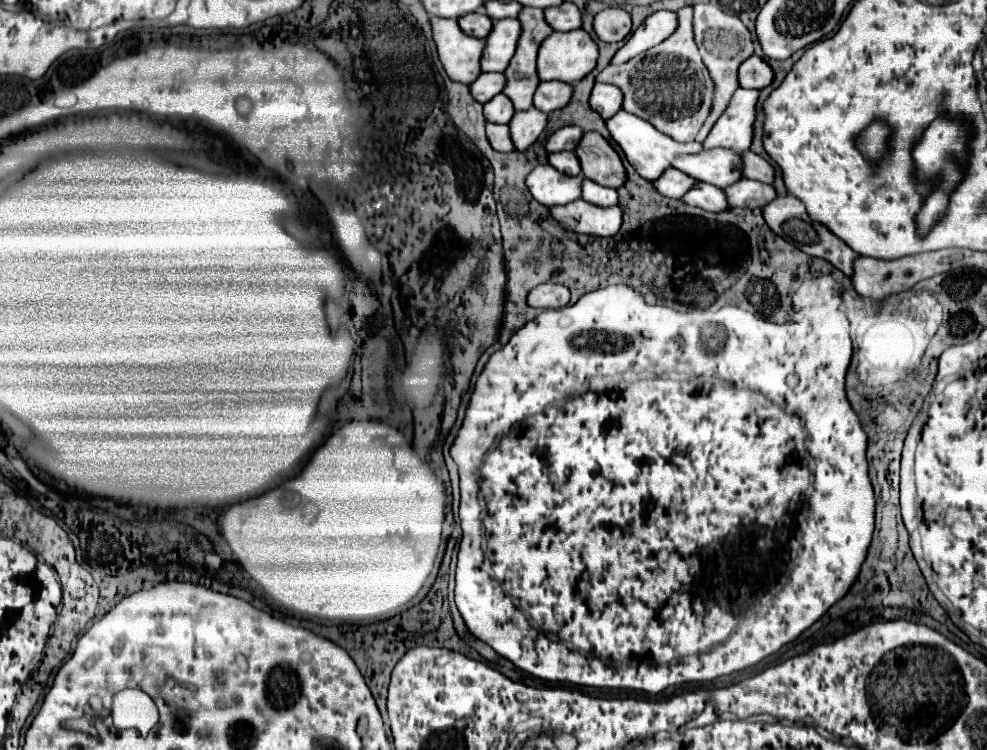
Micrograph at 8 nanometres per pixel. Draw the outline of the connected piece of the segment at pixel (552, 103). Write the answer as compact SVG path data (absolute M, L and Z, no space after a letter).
M553 80L553 82L541 82L539 88L535 90L533 106L549 114L553 110L563 108L571 100L571 94L573 94L573 86L571 84L557 82L557 80Z

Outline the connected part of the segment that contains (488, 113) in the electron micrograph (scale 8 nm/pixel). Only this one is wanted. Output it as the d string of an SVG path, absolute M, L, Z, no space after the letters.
M505 94L493 96L487 104L483 104L483 114L487 118L487 122L495 122L495 124L509 124L511 116L513 116L515 108L511 104L511 100Z

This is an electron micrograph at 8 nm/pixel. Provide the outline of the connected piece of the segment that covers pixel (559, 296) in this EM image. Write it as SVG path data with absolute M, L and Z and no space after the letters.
M551 282L535 286L527 296L527 304L541 310L563 308L567 306L567 302L569 302L569 290L561 284L551 284Z

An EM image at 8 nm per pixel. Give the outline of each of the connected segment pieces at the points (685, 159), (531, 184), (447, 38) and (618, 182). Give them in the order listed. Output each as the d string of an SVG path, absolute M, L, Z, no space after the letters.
M725 148L677 156L675 160L671 160L671 166L687 172L687 176L697 182L715 184L719 188L725 188L727 184L733 184L741 178L741 154Z
M549 164L537 166L527 176L525 184L531 196L543 206L567 204L581 196L581 178L569 178L561 172L555 172L555 168Z
M431 18L431 32L433 32L433 42L437 46L439 60L451 80L459 80L461 84L471 84L479 74L479 60L481 60L481 50L483 50L483 40L467 36L461 32L455 20L451 18Z
M585 132L579 140L575 154L581 162L583 176L587 176L589 180L601 186L609 186L609 188L623 186L625 168L621 156L599 132Z

